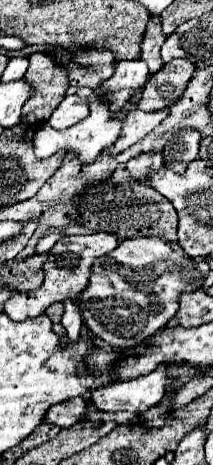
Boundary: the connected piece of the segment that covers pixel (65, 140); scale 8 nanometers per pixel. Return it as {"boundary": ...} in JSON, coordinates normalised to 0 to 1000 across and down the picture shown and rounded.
{"boundary":[[[376,189],[376,194],[357,194],[357,202],[413,206],[413,215],[423,215],[423,245],[404,249],[404,258],[385,258],[385,262],[366,262],[366,267],[347,267],[347,271],[329,271],[319,280],[291,280],[291,284],[235,275],[225,267],[197,267],[169,280],[169,288],[160,288],[160,331],[169,331],[169,340],[207,344],[207,340],[235,340],[235,335],[254,335],[272,327],[310,327],[310,331],[357,331],[357,340],[385,348],[385,357],[413,357],[498,318],[516,318],[535,310],[535,301],[554,297],[554,275],[573,271],[573,249],[592,249],[610,224],[592,224],[592,232],[573,232],[573,241],[545,254],[526,254],[507,232],[498,232],[498,219],[460,215],[441,194]]]}

